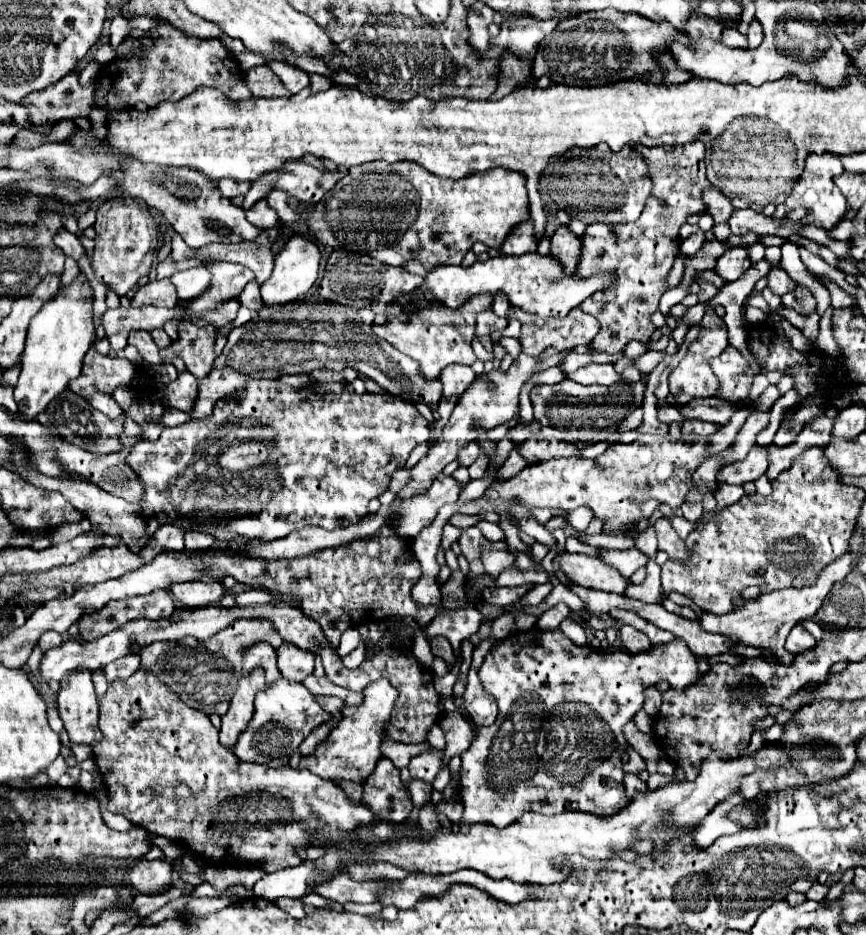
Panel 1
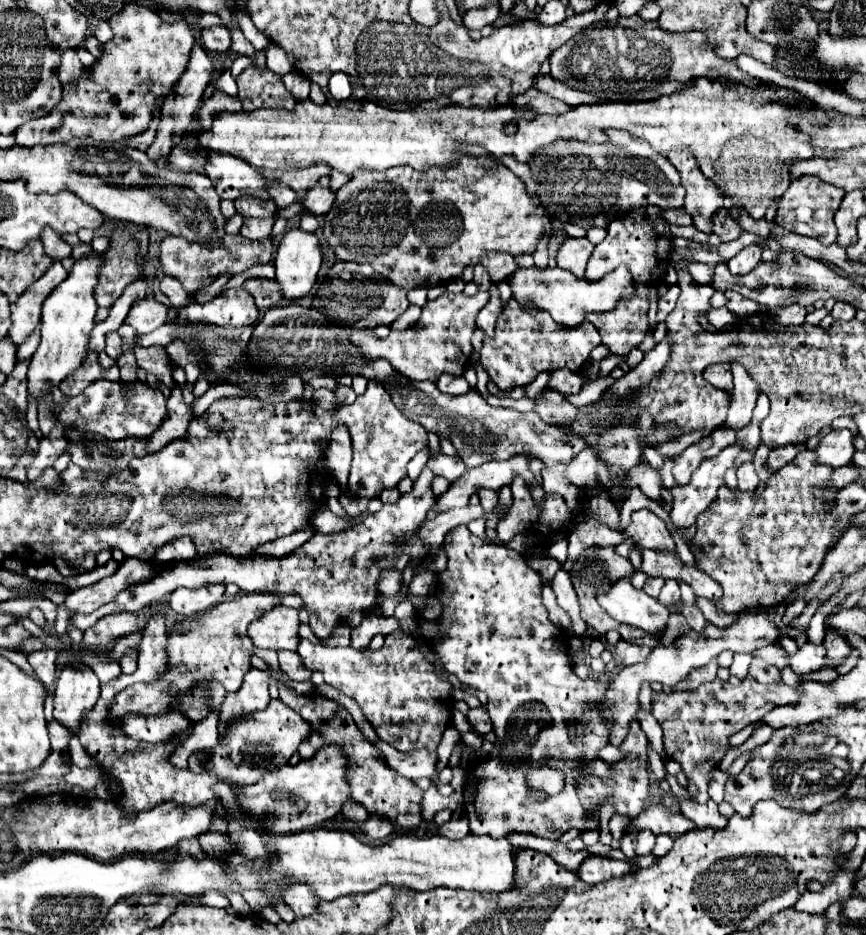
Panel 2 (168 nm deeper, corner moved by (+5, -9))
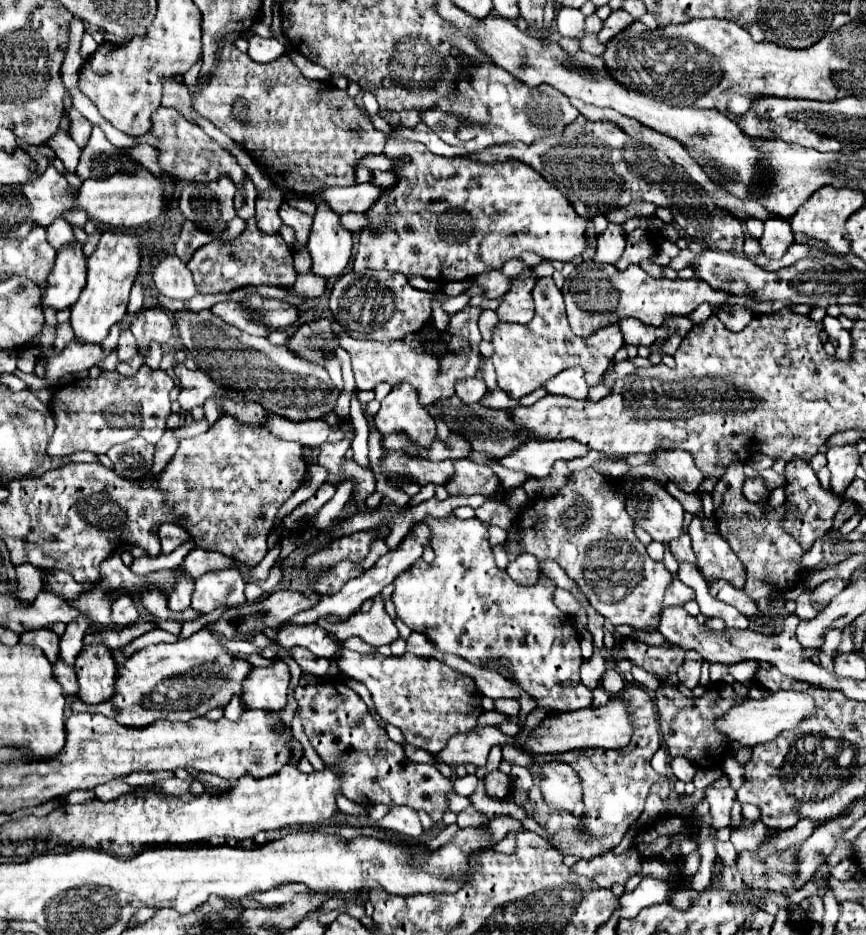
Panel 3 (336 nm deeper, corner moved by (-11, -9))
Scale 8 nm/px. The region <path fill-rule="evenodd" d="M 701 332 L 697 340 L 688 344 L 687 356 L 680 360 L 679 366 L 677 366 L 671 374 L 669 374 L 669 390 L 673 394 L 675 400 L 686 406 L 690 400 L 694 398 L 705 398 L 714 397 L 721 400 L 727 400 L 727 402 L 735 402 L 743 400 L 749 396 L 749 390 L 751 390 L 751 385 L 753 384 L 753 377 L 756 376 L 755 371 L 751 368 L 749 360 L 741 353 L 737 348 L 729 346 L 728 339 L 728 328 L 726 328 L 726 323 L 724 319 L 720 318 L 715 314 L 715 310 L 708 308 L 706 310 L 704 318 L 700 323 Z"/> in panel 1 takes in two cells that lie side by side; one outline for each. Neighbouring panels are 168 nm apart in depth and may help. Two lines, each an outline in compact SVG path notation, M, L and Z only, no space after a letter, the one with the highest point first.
M708 308L706 310L704 318L700 323L701 332L697 340L688 344L687 356L680 360L679 366L677 366L671 374L669 374L669 390L673 394L675 400L686 406L690 400L694 398L705 398L705 397L714 397L719 388L719 383L717 377L714 377L714 374L710 367L710 359L717 357L718 354L721 354L721 351L725 347L729 346L728 339L728 328L726 328L726 323L724 319L720 318L715 314L715 310Z
M725 347L721 354L710 359L710 367L719 383L714 398L735 402L749 396L755 371L749 360L734 347Z

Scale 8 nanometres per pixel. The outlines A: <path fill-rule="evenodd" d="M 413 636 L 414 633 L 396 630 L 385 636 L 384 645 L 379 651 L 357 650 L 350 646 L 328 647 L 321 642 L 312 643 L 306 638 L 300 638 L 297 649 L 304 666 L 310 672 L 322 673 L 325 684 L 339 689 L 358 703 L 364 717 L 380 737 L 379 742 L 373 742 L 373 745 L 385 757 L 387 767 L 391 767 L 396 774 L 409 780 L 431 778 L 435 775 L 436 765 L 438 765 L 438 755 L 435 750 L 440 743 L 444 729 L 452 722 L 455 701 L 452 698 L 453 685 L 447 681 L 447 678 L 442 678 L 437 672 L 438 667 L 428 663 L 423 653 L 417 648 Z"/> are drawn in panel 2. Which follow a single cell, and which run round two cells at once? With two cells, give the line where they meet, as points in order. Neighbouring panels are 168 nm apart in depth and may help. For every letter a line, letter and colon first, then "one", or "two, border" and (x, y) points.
A: two, border (380, 740), (385, 740), (402, 751), (423, 747), (434, 751)

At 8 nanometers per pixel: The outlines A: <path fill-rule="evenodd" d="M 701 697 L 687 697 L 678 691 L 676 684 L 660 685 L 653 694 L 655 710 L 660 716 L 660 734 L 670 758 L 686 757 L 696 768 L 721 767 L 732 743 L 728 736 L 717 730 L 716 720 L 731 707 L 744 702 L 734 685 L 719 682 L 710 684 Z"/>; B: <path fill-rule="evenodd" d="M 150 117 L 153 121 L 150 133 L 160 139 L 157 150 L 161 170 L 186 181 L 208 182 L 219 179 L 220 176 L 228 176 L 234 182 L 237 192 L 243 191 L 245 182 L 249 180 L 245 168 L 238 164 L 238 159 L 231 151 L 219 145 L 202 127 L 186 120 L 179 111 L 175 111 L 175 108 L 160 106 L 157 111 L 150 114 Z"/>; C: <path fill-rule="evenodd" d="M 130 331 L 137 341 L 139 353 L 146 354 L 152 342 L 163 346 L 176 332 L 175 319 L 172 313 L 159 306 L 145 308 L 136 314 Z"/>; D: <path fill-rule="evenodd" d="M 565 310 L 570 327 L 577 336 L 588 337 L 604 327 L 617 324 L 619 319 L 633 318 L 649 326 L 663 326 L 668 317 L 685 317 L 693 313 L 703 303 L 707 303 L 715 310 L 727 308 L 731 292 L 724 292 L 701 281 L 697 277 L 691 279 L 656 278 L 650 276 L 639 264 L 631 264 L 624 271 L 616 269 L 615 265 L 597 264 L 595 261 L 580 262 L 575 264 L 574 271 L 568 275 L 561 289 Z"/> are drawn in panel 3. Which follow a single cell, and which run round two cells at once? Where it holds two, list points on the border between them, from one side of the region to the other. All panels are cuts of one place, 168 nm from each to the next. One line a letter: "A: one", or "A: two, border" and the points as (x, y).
A: one
B: one
C: one
D: one

